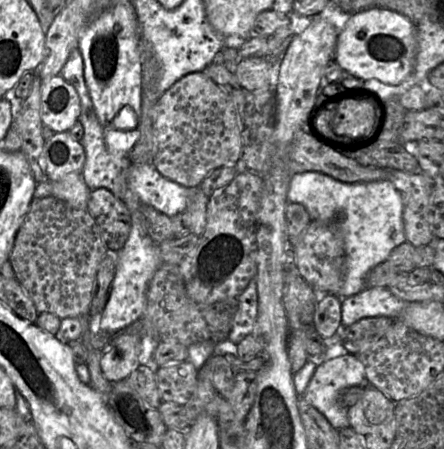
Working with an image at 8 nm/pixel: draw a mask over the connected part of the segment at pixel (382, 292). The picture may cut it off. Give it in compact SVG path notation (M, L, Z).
M366 287L361 292L342 298L342 326L347 327L365 317L397 319L407 305L388 287Z

